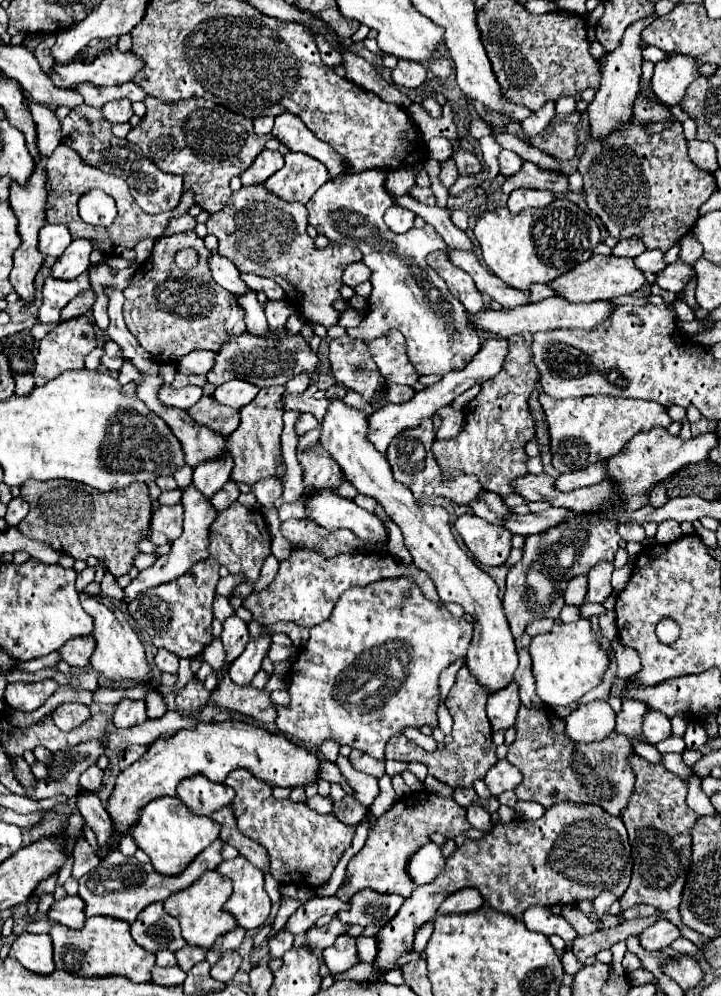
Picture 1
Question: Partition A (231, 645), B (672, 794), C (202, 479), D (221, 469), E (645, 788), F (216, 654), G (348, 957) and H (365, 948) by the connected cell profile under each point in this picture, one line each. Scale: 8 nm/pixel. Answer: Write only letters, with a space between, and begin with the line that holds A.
A
B E
C D
F
G
H

